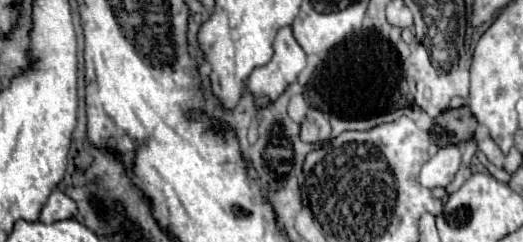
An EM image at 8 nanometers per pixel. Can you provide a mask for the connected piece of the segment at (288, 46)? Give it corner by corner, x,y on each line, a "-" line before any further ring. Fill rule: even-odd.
281,27
273,41
273,57
267,65
257,67
249,75
249,91
257,95
257,105
279,97
291,81
299,77
305,69
307,55
301,45
295,41
291,27

